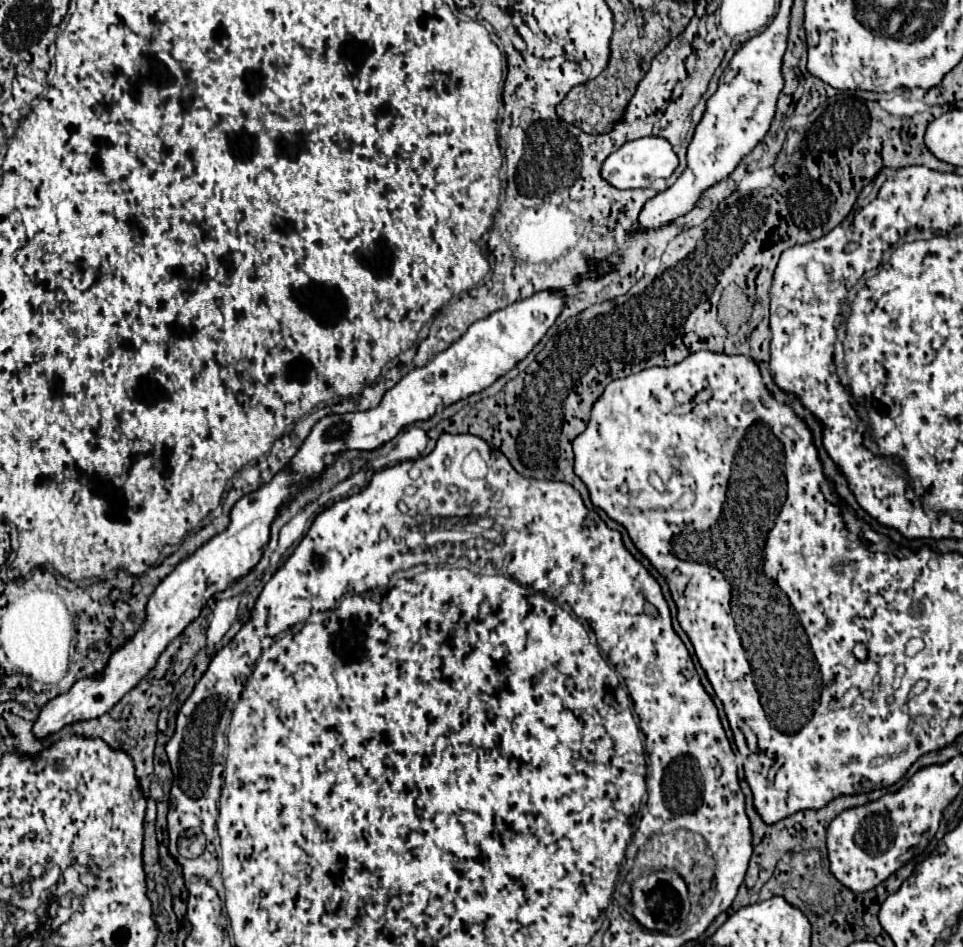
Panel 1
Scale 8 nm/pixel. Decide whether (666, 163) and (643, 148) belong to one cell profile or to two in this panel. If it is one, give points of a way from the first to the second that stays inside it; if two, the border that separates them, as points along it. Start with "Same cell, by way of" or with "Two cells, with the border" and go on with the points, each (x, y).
Same cell, by way of (654, 157)

